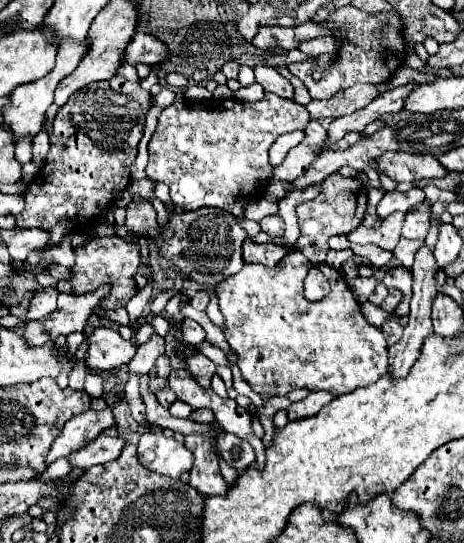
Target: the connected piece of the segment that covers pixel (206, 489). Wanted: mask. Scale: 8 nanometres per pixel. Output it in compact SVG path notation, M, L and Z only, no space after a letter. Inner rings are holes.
M192 433L184 439L184 445L194 453L190 485L204 497L224 495L224 491L228 491L228 485L220 475L220 467L210 437L212 437L210 433Z

